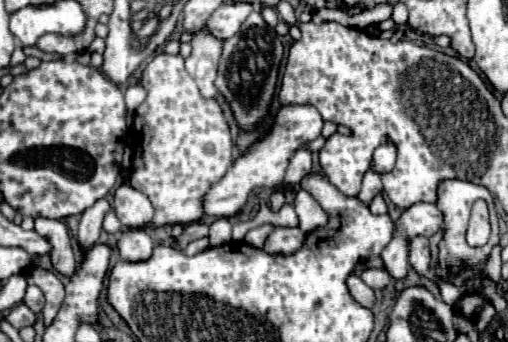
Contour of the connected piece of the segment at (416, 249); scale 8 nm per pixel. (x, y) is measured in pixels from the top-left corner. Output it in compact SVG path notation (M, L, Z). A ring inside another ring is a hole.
M418 236L418 238L414 238L414 242L410 242L409 256L410 265L420 276L424 276L424 278L432 278L434 276L430 272L432 256L430 256L430 246L428 246L428 238L426 236Z

